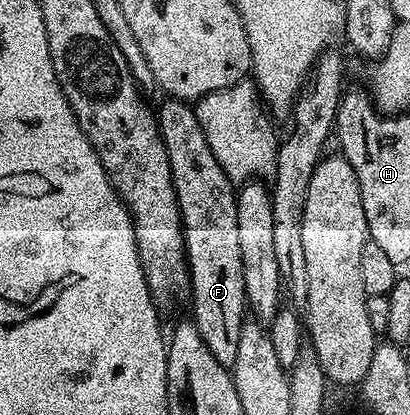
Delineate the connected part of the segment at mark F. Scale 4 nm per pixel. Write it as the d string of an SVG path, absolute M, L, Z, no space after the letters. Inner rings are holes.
M169 97L168 102L158 106L158 125L164 147L170 160L170 172L176 189L176 199L180 208L180 222L184 225L184 248L190 275L190 299L192 298L191 321L195 322L206 348L210 348L218 364L231 368L238 356L238 338L246 321L246 299L242 280L242 247L238 244L238 204L237 187L222 172L222 164L214 158L210 144L206 144L206 132L198 124L195 105L183 98Z

